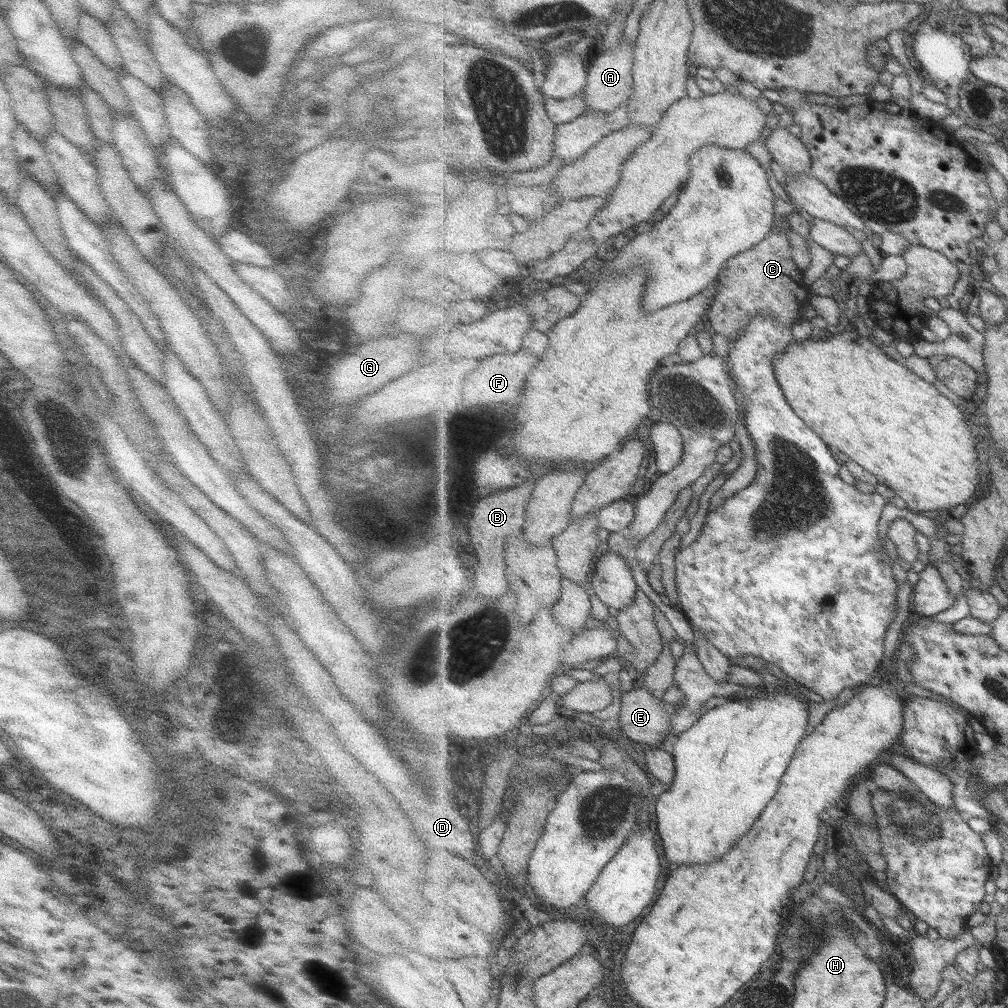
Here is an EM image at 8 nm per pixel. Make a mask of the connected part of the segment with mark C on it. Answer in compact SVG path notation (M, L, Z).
M781 217L778 227L770 230L757 246L734 256L718 278L718 295L708 311L708 328L716 334L723 334L729 340L737 340L750 322L762 314L774 314L787 326L795 326L802 320L800 312L812 304L811 289L805 284L801 269L795 264L790 241L791 224Z

